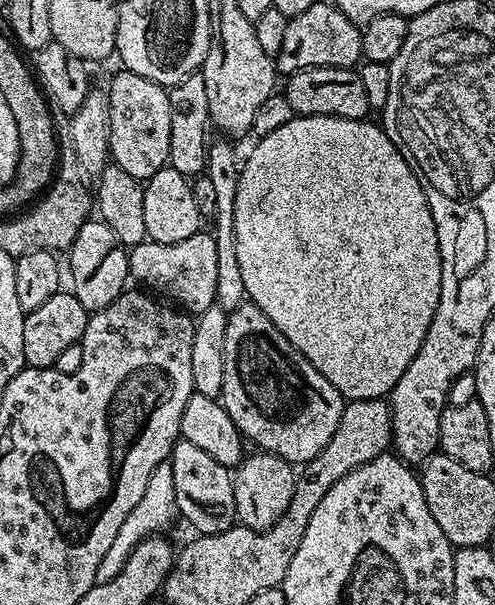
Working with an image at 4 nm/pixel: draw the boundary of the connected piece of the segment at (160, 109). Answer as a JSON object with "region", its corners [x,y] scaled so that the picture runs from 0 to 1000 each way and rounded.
{"region":[[[238,116],[240,121],[216,142],[220,159],[220,253],[226,268],[248,286],[265,286],[265,293],[287,299],[313,293],[321,279],[329,279],[341,268],[345,246],[345,167],[341,150],[323,137],[305,134],[297,127],[281,127],[281,121]]]}

